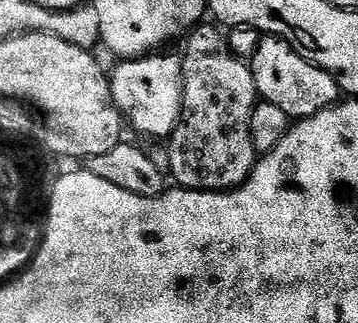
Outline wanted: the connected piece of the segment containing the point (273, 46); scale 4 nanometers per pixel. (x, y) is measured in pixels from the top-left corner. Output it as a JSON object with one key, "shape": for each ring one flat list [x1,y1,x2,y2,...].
{"shape":[[266,35,261,40,255,47,254,54,248,57,252,79,256,79,256,91,261,100,280,107,280,111,284,111,284,115,291,119,315,117,329,105,338,104,340,90,331,73,296,55,294,48,279,37]]}

